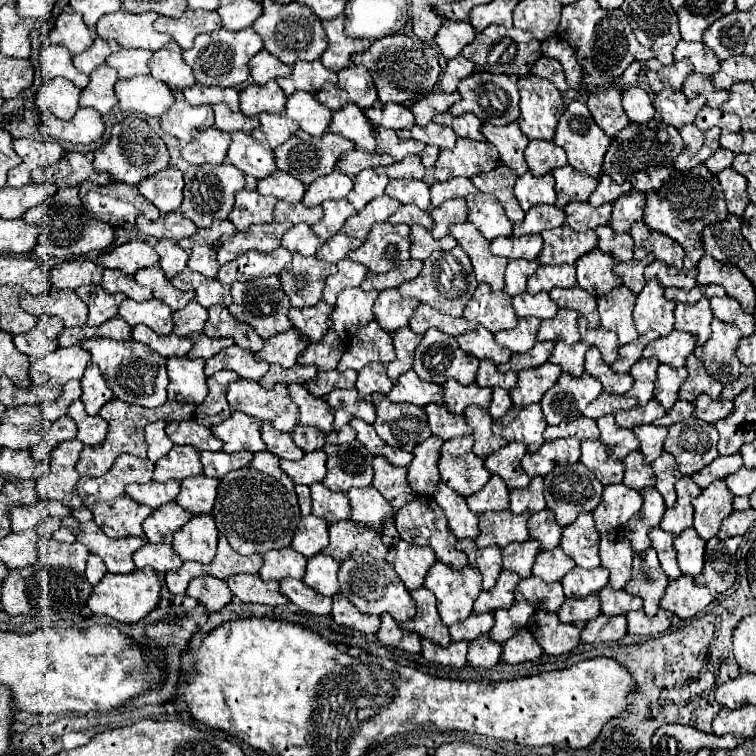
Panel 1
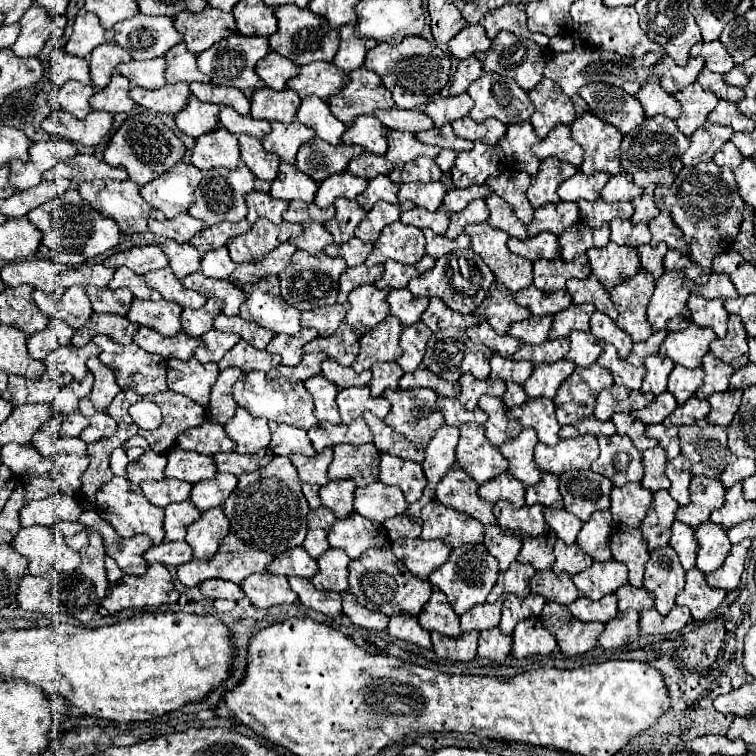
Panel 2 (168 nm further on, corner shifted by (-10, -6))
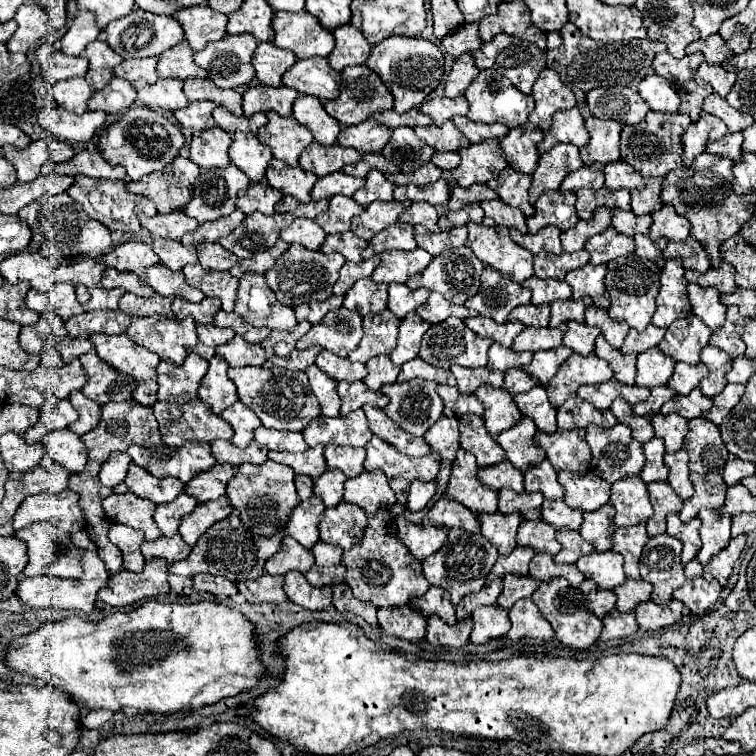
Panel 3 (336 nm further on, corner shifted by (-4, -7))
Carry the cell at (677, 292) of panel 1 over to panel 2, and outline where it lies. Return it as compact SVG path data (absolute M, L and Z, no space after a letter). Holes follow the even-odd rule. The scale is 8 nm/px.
M711 274L707 286L695 286L691 280L687 280L687 288L703 298L737 298L737 290L731 280L725 278L725 274Z

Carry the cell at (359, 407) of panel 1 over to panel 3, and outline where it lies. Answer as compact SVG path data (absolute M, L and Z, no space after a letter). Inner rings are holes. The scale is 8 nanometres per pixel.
M339 381L337 393L341 397L341 415L351 413L351 411L363 407L365 403L379 407L379 409L383 409L389 403L389 399L381 391L367 389L367 385L363 381L353 381L353 383Z

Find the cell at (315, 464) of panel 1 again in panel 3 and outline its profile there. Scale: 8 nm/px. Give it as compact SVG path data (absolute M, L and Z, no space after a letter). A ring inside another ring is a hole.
M315 445L303 453L289 453L289 451L269 451L269 459L277 461L281 465L289 465L299 475L309 475L317 479L327 471L325 457L323 457L323 445Z

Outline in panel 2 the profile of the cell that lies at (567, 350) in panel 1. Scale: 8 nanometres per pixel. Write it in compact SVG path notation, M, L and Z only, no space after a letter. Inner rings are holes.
M571 332L569 334L569 352L567 352L565 360L575 362L575 366L579 366L579 368L589 368L591 364L597 362L601 352L603 352L603 344L593 334Z

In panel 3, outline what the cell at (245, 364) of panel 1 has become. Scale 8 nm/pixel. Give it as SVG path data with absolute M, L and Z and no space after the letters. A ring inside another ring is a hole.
M235 335L231 341L227 341L225 345L219 345L215 349L217 355L225 357L225 361L231 365L231 367L245 367L245 365L263 365L271 355L273 351L269 349L263 349L261 345L253 345L253 343L247 343L243 337Z

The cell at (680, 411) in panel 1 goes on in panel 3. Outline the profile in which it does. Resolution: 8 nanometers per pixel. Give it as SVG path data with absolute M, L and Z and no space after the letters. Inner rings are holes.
M695 387L689 395L675 395L665 407L661 407L661 413L679 413L685 419L701 417L703 411L709 411L713 407L713 401L701 393L699 387Z

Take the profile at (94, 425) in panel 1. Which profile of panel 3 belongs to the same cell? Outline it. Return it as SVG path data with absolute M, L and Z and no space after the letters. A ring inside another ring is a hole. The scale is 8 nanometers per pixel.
M73 391L73 393L69 395L69 401L71 401L71 405L75 407L75 411L79 413L79 419L77 419L75 423L71 423L69 429L71 429L73 433L77 433L77 435L89 433L89 431L99 423L101 407L99 407L95 401L87 399L81 391Z

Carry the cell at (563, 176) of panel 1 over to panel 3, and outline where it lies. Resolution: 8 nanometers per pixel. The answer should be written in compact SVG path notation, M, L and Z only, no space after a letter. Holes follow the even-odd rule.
M595 163L589 167L581 167L577 171L573 171L571 175L565 177L565 181L561 183L561 191L579 191L581 187L591 187L591 189L601 189L605 181L603 175L603 165Z

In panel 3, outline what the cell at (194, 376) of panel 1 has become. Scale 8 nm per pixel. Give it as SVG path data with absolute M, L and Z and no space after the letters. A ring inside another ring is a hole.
M189 353L183 365L175 365L171 361L159 361L155 367L157 373L157 401L175 401L187 403L189 399L197 399L197 387L201 377L207 371L207 361Z

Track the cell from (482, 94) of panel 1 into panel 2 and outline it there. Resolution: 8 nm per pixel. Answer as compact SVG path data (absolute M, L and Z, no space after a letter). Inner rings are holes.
M483 74L469 86L467 94L475 102L469 112L475 122L497 118L503 124L517 124L529 120L533 114L533 104L527 92L519 88L513 78L501 74Z

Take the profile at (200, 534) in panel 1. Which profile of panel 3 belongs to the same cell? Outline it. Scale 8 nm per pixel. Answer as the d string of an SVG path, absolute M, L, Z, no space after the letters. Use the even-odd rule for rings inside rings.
M221 497L221 499L215 499L215 501L207 501L207 503L199 503L193 513L189 513L187 517L183 517L179 533L185 539L185 543L189 543L193 547L197 543L197 539L215 521L225 519L231 511L233 511L233 507L231 507L231 503L229 503L227 497Z

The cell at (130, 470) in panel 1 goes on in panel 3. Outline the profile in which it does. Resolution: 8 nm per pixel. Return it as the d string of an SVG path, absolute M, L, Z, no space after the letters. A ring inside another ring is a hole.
M127 491L123 495L113 493L111 497L107 497L103 501L105 515L113 523L123 523L127 527L141 529L145 533L145 539L147 541L155 541L155 539L161 537L161 531L159 531L159 527L153 521L155 507L157 505L151 499L137 497L131 491Z

